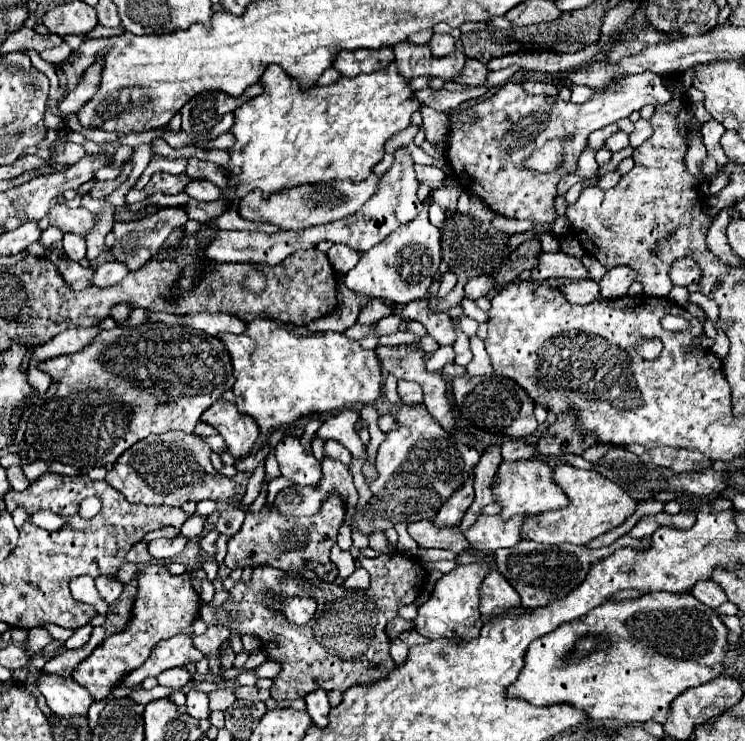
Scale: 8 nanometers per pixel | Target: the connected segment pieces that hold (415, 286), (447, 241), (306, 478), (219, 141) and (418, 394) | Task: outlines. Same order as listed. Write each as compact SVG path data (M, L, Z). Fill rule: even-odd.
M428 206L406 226L394 230L386 240L376 244L372 250L364 252L360 262L346 274L346 288L364 288L360 294L380 296L384 300L406 304L412 300L426 298L430 284L440 266L440 230L428 220Z
M454 212L452 216L446 214L446 220L442 224L442 260L448 264L448 270L454 272L458 278L452 292L444 298L444 304L448 308L456 306L464 298L464 286L470 278L494 276L494 272L498 272L498 268L502 268L502 264L510 260L510 254L514 250L508 246L508 240L510 234L496 230L492 222L482 222L462 212Z
M284 436L276 444L274 454L284 478L304 484L316 484L322 478L320 462L314 458L312 452L306 452L306 448L300 444L298 438Z
M230 130L220 135L208 143L207 150L211 149L230 149L235 142L235 138Z
M400 380L398 382L398 394L402 396L402 402L412 406L412 404L422 404L424 394L422 388L416 382L408 382L408 380Z

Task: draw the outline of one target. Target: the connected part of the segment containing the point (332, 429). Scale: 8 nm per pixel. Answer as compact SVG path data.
M350 410L350 412L340 412L338 416L326 420L326 422L320 426L320 430L316 432L316 436L324 438L324 440L330 440L330 438L332 438L332 440L340 442L342 446L346 446L346 448L352 452L352 456L356 456L356 458L366 458L366 456L368 456L368 454L366 454L366 446L360 442L358 434L356 434L356 430L354 430L354 422L356 422L358 418L360 418L360 414L354 412L354 410Z

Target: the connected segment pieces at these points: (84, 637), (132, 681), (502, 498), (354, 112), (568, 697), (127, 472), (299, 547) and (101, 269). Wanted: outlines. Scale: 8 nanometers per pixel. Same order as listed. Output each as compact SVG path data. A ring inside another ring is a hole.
M86 624L86 626L82 626L82 628L76 628L74 636L68 638L68 640L64 642L64 646L66 646L66 648L82 648L82 646L88 642L90 632L92 632L92 626L90 626L90 624Z
M178 634L178 636L172 636L170 640L160 640L154 646L154 652L146 660L146 664L142 664L142 668L136 668L134 672L130 672L130 676L126 676L126 680L122 680L122 684L118 684L116 688L118 690L134 688L148 676L158 676L162 670L168 670L174 666L184 666L188 662L198 662L202 656L204 654L194 648L192 636Z
M538 458L502 462L494 484L494 494L496 500L504 506L502 518L512 518L516 514L542 514L548 510L562 510L570 504L570 498L564 496L562 488L558 488L558 484L554 484L552 480L552 466Z
M394 62L378 72L358 74L354 78L340 76L334 84L306 88L306 92L302 92L298 82L292 76L286 76L278 64L270 64L262 76L262 84L264 92L234 112L236 122L232 132L236 136L236 144L230 150L230 162L224 170L230 174L228 186L238 186L236 200L244 198L254 188L260 188L264 196L270 196L282 188L292 188L306 182L314 184L332 178L350 178L354 182L366 180L374 166L382 160L384 144L394 134L408 128L410 116L422 106L420 100L412 98L414 90L410 88L410 80L400 76Z
M652 592L634 600L606 602L584 618L560 624L556 630L534 640L526 652L526 666L522 668L518 680L510 686L508 694L514 698L524 698L534 706L550 704L572 704L578 710L584 710L590 718L616 718L622 722L650 722L636 718L654 718L654 722L664 724L670 714L670 704L686 688L706 684L726 670L728 656L728 628L720 616L696 600L692 594L670 594L670 592ZM586 636L602 636L610 640L610 648L592 652L580 662L564 662L570 654L570 648Z
M186 432L154 434L128 448L106 474L106 482L132 504L182 506L188 500L228 502L238 494L238 486L232 478L226 478L214 470L210 456L212 448L202 436Z
M330 496L322 504L322 510L316 516L302 518L298 522L282 518L276 512L276 508L260 510L258 514L252 514L248 508L244 508L244 510L248 516L246 516L240 532L228 540L228 554L224 558L224 564L230 570L256 566L256 564L274 566L280 570L302 570L306 566L306 562L310 562L308 566L312 566L314 572L324 582L332 582L336 578L338 570L330 562L330 548L336 544L338 528L342 526L342 516L344 516L344 504L338 496Z
M112 260L110 264L100 264L96 268L96 274L92 278L94 286L112 286L112 284L120 284L122 278L126 278L130 272L130 268L126 268L126 264Z

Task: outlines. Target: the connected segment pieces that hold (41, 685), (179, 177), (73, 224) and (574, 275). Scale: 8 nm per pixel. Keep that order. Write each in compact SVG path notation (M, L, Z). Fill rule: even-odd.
M42 674L38 678L38 690L46 698L50 710L62 718L88 716L88 708L94 702L94 698L86 692L86 688L82 688L78 682L68 678L56 680L48 676L54 676L54 674Z
M158 172L152 176L150 184L144 188L144 192L162 192L162 194L180 194L184 192L184 188L192 182L192 178L188 174L164 174Z
M56 204L50 210L50 224L58 226L62 232L74 232L80 236L88 236L96 224L96 214L86 208L68 208L66 204Z
M542 252L540 256L540 264L532 270L532 280L536 282L544 282L548 278L564 278L564 280L588 280L590 274L586 270L586 266L574 258L568 256L564 252Z

